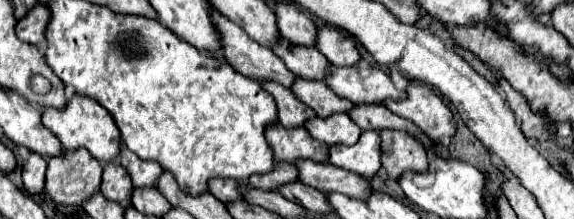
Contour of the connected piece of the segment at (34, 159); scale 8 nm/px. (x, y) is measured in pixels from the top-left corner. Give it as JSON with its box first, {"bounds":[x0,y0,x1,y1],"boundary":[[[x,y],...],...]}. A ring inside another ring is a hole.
{"bounds":[22,153,46,195],"boundary":[[[30,153],[30,157],[24,161],[22,169],[24,189],[30,195],[38,195],[44,191],[44,179],[46,179],[46,159],[42,159],[36,153]]]}

